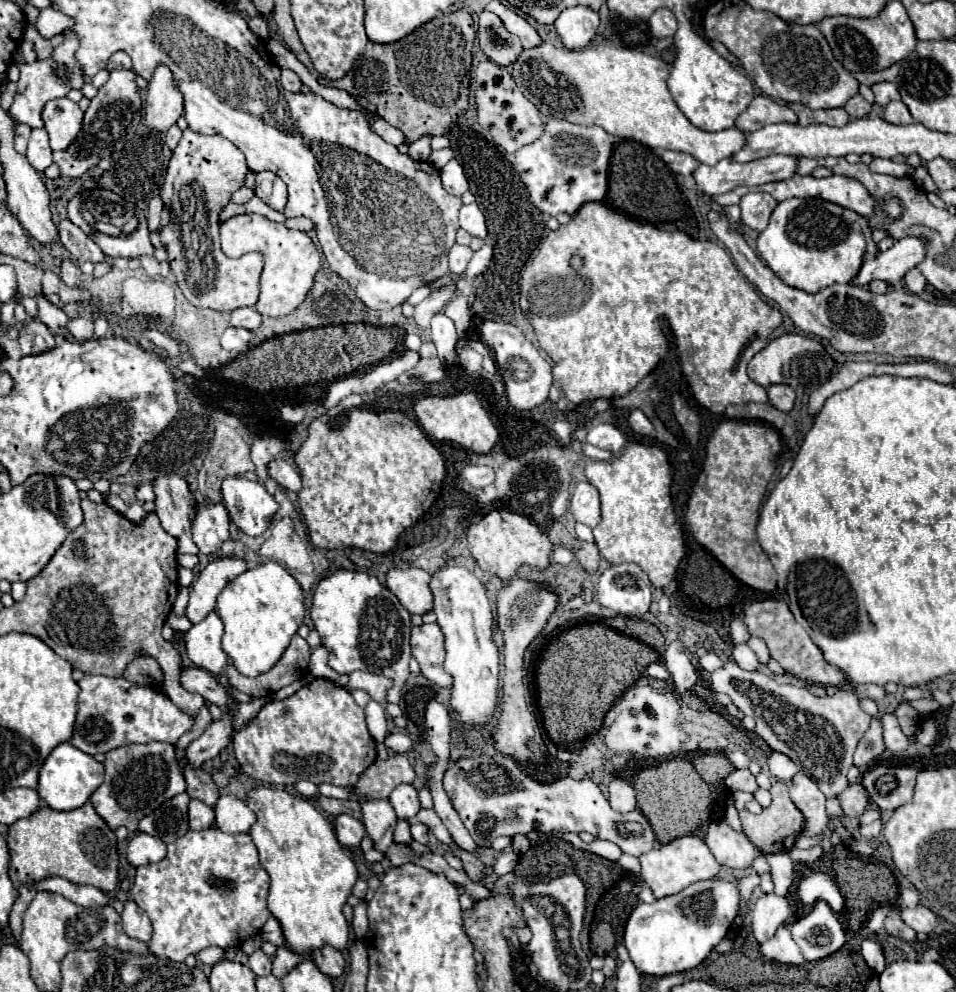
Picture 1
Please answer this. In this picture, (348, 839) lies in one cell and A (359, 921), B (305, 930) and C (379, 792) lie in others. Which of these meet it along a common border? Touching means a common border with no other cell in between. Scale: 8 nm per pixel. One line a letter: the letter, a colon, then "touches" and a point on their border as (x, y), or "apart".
A: apart
B: touches (337, 837)
C: apart

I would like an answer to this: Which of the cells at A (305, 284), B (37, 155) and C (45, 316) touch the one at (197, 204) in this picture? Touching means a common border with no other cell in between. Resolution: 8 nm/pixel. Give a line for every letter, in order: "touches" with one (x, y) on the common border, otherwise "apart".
A: touches (240, 256)
B: apart
C: apart

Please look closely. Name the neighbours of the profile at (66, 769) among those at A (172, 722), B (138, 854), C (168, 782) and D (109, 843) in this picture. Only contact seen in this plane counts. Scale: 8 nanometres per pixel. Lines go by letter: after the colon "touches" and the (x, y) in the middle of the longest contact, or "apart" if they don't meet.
A: touches (80, 750)
B: apart
C: touches (101, 781)
D: touches (64, 810)

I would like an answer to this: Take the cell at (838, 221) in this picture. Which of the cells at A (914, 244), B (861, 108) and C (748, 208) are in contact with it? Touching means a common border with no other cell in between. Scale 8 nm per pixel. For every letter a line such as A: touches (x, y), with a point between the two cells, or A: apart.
A: touches (857, 271)
B: apart
C: touches (769, 219)

